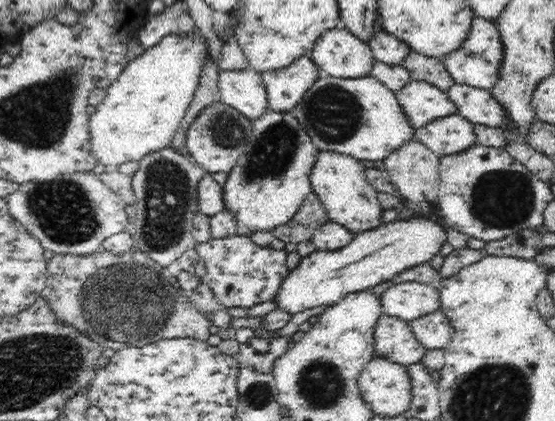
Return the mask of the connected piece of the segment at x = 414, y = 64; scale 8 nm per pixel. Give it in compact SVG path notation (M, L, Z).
M409 53L402 66L409 72L413 80L425 81L446 91L455 80L445 69L442 58L427 57L423 53Z

